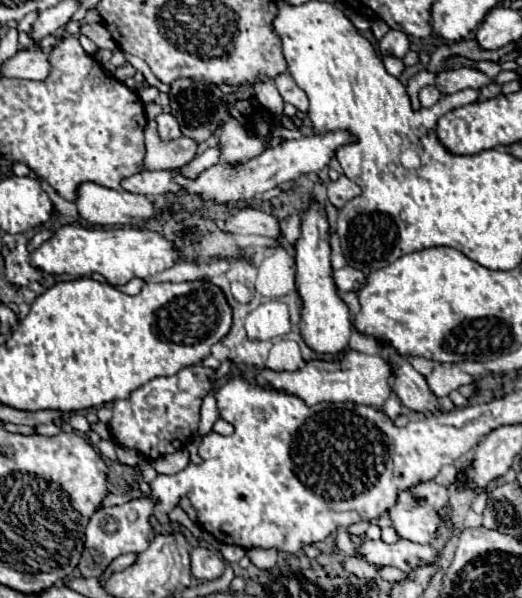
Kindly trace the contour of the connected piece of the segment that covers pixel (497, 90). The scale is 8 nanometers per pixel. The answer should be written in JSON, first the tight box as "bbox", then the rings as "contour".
{"bbox":[478,83,502,101],"contour":[[[490,83],[482,89],[478,89],[478,101],[486,101],[486,99],[494,99],[494,97],[500,97],[502,95],[502,87],[498,83]]]}

